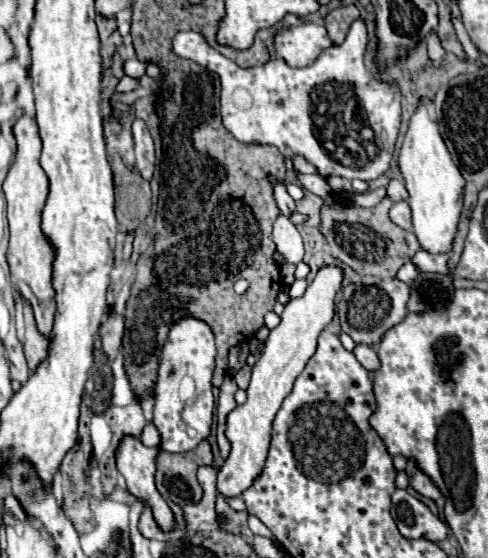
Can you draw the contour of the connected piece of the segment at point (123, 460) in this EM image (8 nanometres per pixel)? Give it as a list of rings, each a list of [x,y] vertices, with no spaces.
[[[124,436],[116,450],[116,466],[118,472],[124,476],[128,490],[152,508],[158,526],[162,530],[172,530],[174,514],[154,486],[156,454],[158,448],[144,446],[142,440],[136,436]]]

